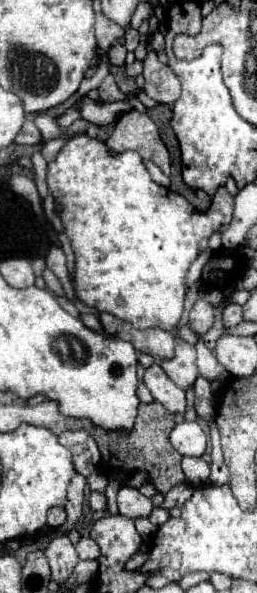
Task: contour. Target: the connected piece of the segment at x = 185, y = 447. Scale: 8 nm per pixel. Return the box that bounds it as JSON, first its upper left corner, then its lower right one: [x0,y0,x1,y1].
[169,421,207,457]

